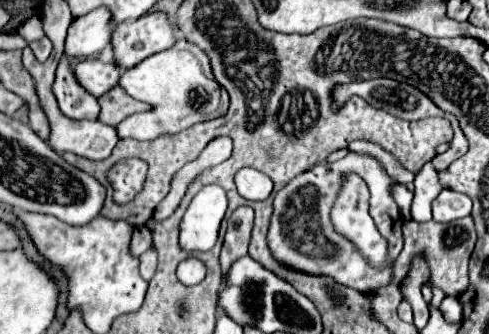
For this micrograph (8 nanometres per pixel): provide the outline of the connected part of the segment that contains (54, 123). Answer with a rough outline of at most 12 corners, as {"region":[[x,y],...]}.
{"region":[[30,47],[22,63],[33,75],[59,151],[99,161],[119,141],[115,127],[65,117],[51,93],[57,61],[37,63]]}

